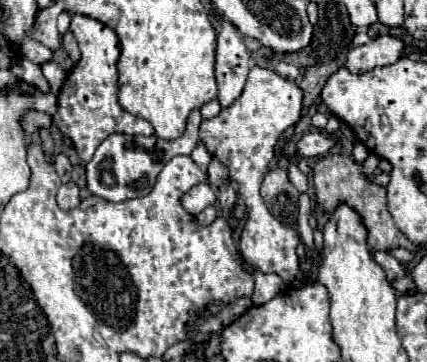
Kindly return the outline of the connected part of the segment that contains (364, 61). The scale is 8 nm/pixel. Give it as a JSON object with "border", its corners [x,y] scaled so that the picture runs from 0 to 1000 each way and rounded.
{"border":[[[888,99],[869,110],[864,122],[836,127],[813,149],[808,182],[817,193],[831,193],[831,204],[850,193],[869,193],[878,182],[911,182],[925,177],[944,144],[948,122],[930,99]]]}

